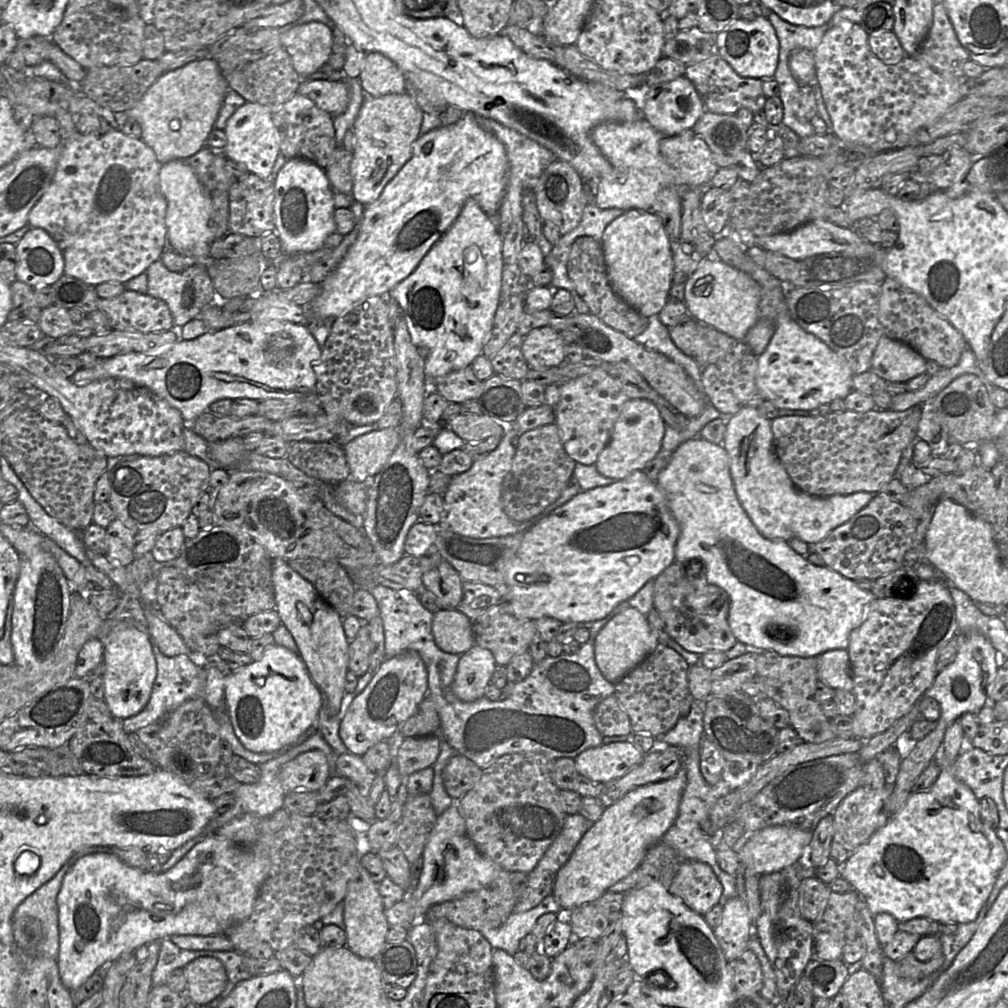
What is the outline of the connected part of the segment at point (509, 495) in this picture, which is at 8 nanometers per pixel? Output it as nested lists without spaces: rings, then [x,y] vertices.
[[[555,423],[523,433],[518,439],[511,470],[503,483],[505,514],[513,521],[526,522],[542,513],[573,480],[575,464],[563,448]]]

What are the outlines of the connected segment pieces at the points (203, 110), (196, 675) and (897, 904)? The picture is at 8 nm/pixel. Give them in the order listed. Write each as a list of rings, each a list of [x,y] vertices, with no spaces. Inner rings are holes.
[[[204,57],[164,72],[141,100],[125,112],[128,118],[135,119],[141,125],[141,140],[164,164],[171,160],[187,159],[206,146],[228,90],[228,79],[223,76],[216,60]]]
[[[151,640],[151,645],[157,666],[156,679],[146,706],[136,715],[122,720],[127,733],[136,733],[139,729],[165,718],[190,699],[203,698],[203,688],[207,675],[205,666],[196,664],[189,656],[183,654],[175,657],[164,655],[154,640]]]
[[[957,719],[947,728],[943,742],[935,755],[934,760],[940,767],[940,773],[931,788],[923,792],[912,794],[908,798],[905,806],[898,813],[890,817],[888,822],[879,828],[866,843],[860,845],[854,852],[850,853],[845,865],[838,866],[838,872],[841,874],[839,877],[846,880],[852,886],[853,890],[855,890],[860,897],[863,897],[873,915],[889,913],[898,922],[905,922],[916,917],[921,917],[938,923],[960,924],[973,921],[986,903],[998,872],[1007,860],[1007,853],[995,831],[981,818],[979,800],[974,796],[971,789],[959,781],[952,772],[952,765],[959,756],[963,746],[966,745],[966,742],[967,739],[963,727],[959,719]]]

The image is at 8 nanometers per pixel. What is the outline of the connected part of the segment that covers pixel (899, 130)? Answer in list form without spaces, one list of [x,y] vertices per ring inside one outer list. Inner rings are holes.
[[[854,23],[849,30],[838,25],[830,28],[813,51],[816,80],[833,123],[834,135],[844,141],[867,146],[877,153],[902,149],[910,145],[914,134],[932,125],[952,106],[967,96],[967,77],[940,73],[915,57],[905,56],[896,64],[886,64],[870,50],[868,34]]]

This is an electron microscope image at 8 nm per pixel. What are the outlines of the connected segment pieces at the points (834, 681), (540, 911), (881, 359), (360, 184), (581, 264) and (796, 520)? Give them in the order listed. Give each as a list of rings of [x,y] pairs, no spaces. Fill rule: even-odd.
[[[833,649],[816,657],[819,681],[833,689],[852,692],[854,683],[847,649]]]
[[[548,895],[539,905],[526,912],[512,912],[501,926],[479,932],[488,940],[493,949],[503,949],[513,956],[519,950],[520,940],[531,933],[541,915],[558,914],[561,909],[554,896]]]
[[[882,336],[873,353],[870,371],[886,381],[907,383],[927,372],[926,360],[908,344]]]
[[[386,94],[380,97],[366,96],[353,126],[355,148],[350,165],[353,180],[352,197],[355,201],[367,206],[376,201],[384,187],[392,180],[402,166],[411,158],[413,145],[420,137],[423,111],[412,96],[402,94]]]
[[[580,236],[572,244],[567,273],[578,294],[589,307],[590,313],[616,331],[633,339],[642,333],[648,318],[640,315],[632,306],[627,304],[613,291],[607,276],[602,244],[590,236]]]
[[[744,406],[731,417],[727,423],[723,446],[729,455],[730,472],[740,503],[758,531],[770,540],[789,541],[798,538],[808,544],[817,543],[864,508],[875,495],[859,491],[851,494],[816,497],[800,491],[775,453],[772,420],[763,416],[754,407]]]

